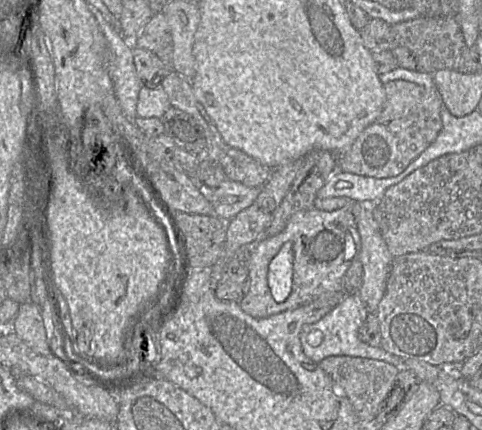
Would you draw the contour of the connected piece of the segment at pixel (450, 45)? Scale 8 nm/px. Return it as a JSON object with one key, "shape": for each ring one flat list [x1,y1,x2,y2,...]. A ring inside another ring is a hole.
{"shape":[[454,16,424,17,391,25,399,46,408,48,416,58,416,71,434,74,442,69,455,69,466,47,459,23]]}

